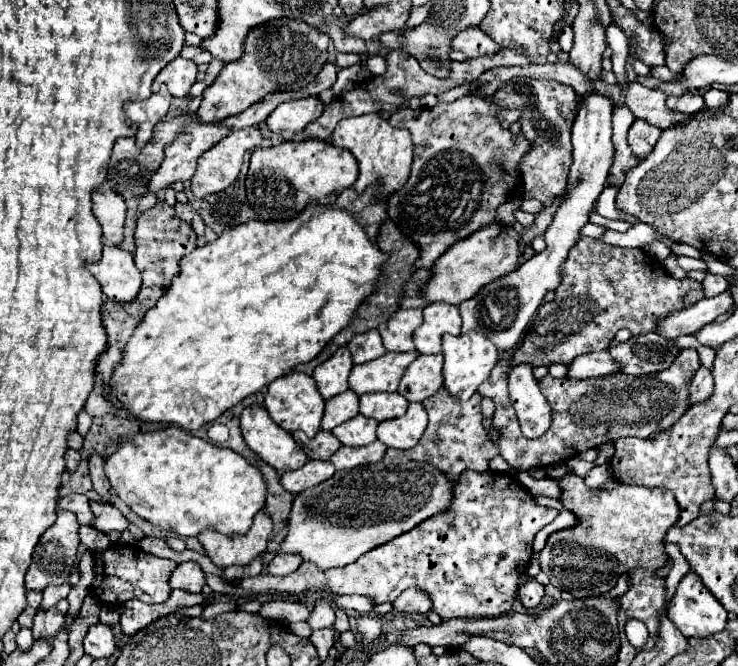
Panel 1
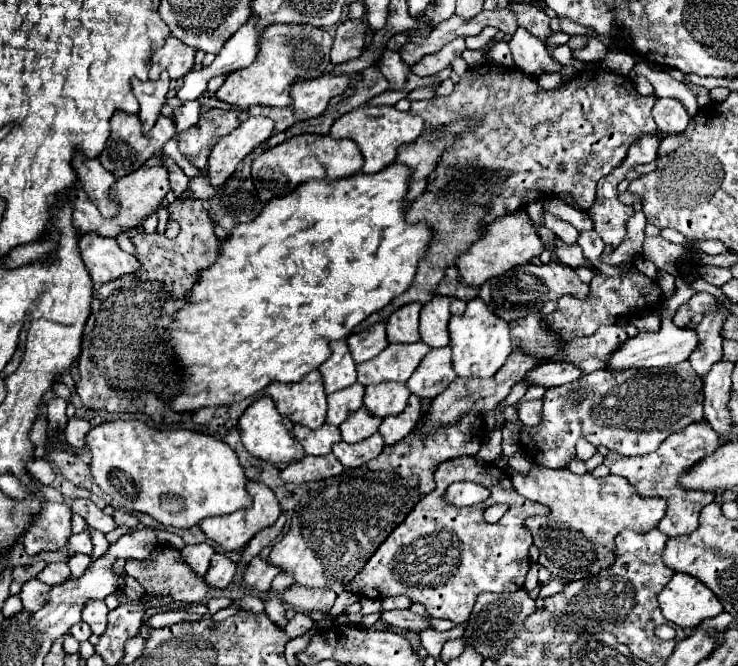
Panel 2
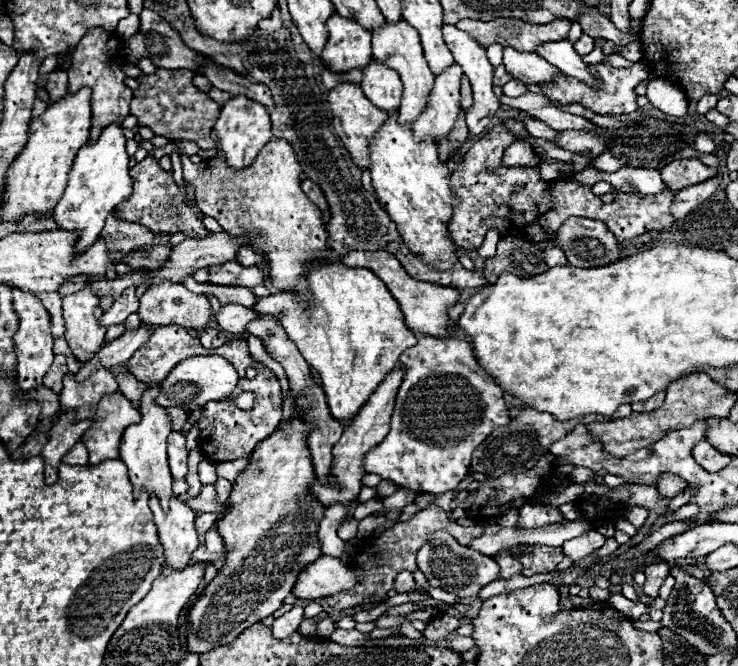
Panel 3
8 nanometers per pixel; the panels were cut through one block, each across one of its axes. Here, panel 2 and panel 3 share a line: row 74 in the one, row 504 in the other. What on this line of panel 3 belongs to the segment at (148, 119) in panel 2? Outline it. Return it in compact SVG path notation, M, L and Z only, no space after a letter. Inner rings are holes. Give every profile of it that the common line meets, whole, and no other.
M152 386L142 396L142 422L132 424L126 428L120 444L120 460L128 466L130 482L134 484L136 498L142 492L148 492L148 496L156 496L164 510L168 510L168 500L172 496L172 474L168 468L168 456L166 456L166 438L172 432L170 416L164 412L162 406L156 404L158 388Z

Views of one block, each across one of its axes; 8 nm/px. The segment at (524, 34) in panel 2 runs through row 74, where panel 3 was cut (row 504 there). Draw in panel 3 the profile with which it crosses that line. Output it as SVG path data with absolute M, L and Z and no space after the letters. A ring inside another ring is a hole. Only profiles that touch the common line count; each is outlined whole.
M526 504L520 508L520 518L516 528L520 530L534 530L540 526L550 526L550 524L560 524L562 514L558 508L552 506L540 506L540 504Z

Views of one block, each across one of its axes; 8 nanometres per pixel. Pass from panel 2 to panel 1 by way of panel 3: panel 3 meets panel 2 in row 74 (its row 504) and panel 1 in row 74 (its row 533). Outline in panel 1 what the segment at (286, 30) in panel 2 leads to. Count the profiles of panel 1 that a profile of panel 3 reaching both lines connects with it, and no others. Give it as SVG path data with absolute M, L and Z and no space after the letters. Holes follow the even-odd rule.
M278 18L252 28L246 36L240 60L224 64L218 78L204 90L204 100L196 114L198 120L206 124L218 122L244 112L270 92L300 90L308 86L328 62L328 44L330 38L324 32L310 28L300 20Z

